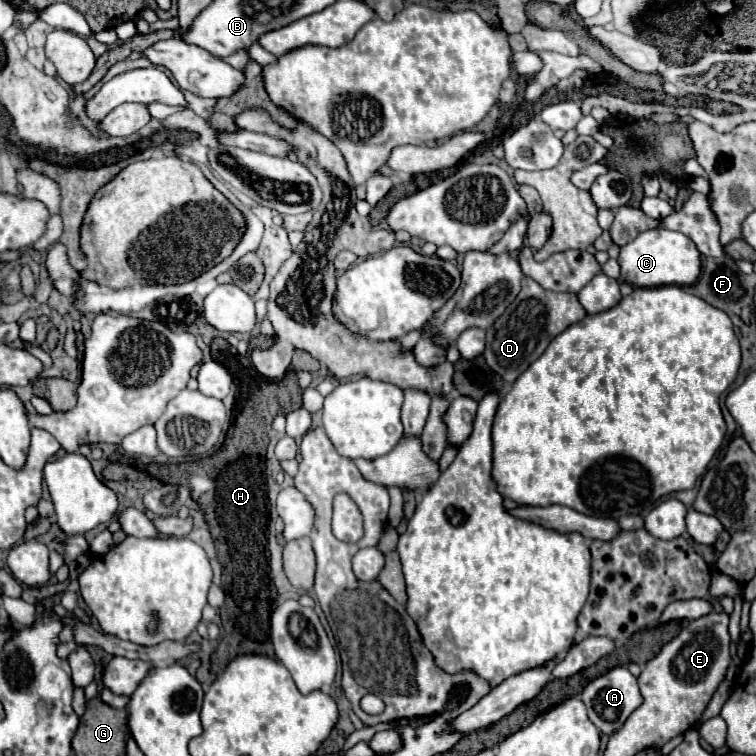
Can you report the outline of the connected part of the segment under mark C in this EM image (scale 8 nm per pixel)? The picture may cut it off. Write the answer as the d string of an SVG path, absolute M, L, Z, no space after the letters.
M658 228L658 230L646 230L638 234L636 240L628 242L618 256L618 264L622 270L622 278L630 282L632 286L640 288L654 288L662 284L676 284L676 286L692 286L696 278L700 276L702 264L700 264L700 252L696 244L674 230Z

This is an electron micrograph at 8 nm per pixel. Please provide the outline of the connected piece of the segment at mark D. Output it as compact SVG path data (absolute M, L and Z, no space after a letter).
M524 276L520 294L488 330L488 346L484 350L486 364L500 378L504 378L506 384L512 384L536 358L542 356L542 352L560 332L574 322L580 322L584 316L586 310L580 306L576 294L544 290L538 282Z

